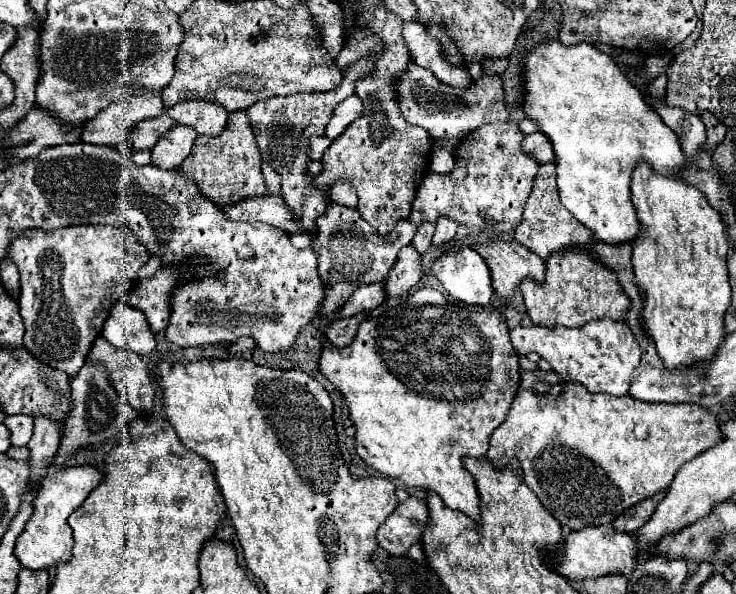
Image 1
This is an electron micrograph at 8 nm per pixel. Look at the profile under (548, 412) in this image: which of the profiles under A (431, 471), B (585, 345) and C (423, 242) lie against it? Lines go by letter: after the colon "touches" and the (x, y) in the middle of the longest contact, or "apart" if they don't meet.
A: touches (500, 423)
B: touches (593, 392)
C: apart

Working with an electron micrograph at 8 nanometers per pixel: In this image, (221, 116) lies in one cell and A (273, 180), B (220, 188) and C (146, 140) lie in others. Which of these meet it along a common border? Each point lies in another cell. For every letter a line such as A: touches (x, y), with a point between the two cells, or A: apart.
A: apart
B: touches (220, 133)
C: touches (170, 116)

